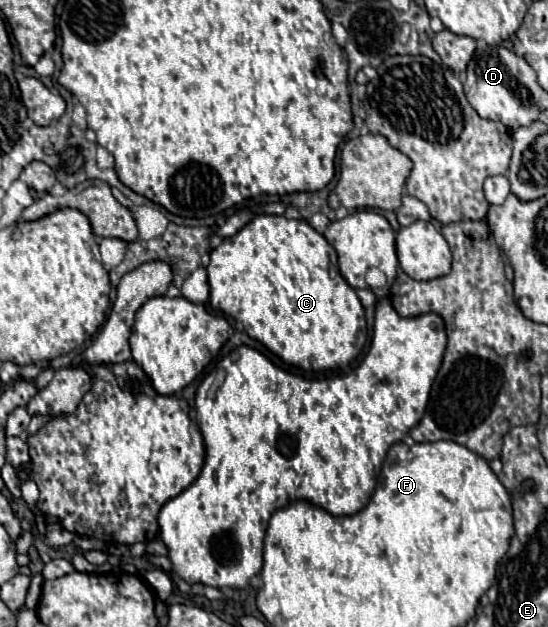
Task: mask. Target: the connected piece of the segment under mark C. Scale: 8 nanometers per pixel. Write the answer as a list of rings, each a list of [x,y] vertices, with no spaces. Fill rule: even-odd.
[[[255,216],[251,222],[247,222],[235,236],[231,238],[225,238],[217,248],[211,250],[209,254],[209,264],[207,264],[207,276],[209,276],[209,288],[211,288],[211,294],[209,294],[209,304],[213,310],[219,310],[227,316],[233,316],[237,322],[243,324],[245,332],[263,342],[273,354],[277,354],[279,358],[283,358],[287,364],[291,366],[297,366],[297,368],[303,368],[303,370],[331,370],[331,368],[343,368],[347,366],[349,362],[353,362],[359,352],[363,350],[361,346],[361,334],[365,330],[365,310],[355,294],[355,290],[345,282],[345,278],[339,274],[339,266],[337,266],[337,254],[335,250],[329,246],[329,242],[317,232],[313,230],[305,220],[289,220],[285,216]]]

